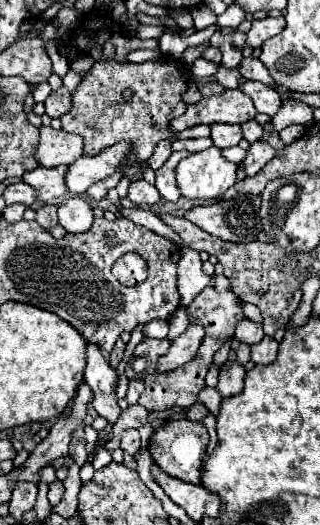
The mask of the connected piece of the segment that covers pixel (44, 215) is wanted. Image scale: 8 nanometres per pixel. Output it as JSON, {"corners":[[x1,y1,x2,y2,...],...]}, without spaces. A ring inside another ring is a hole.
{"corners":[[45,204,41,208,37,208,37,222,49,230,55,238,63,238,67,232,63,230,63,226,57,220,57,204]]}

